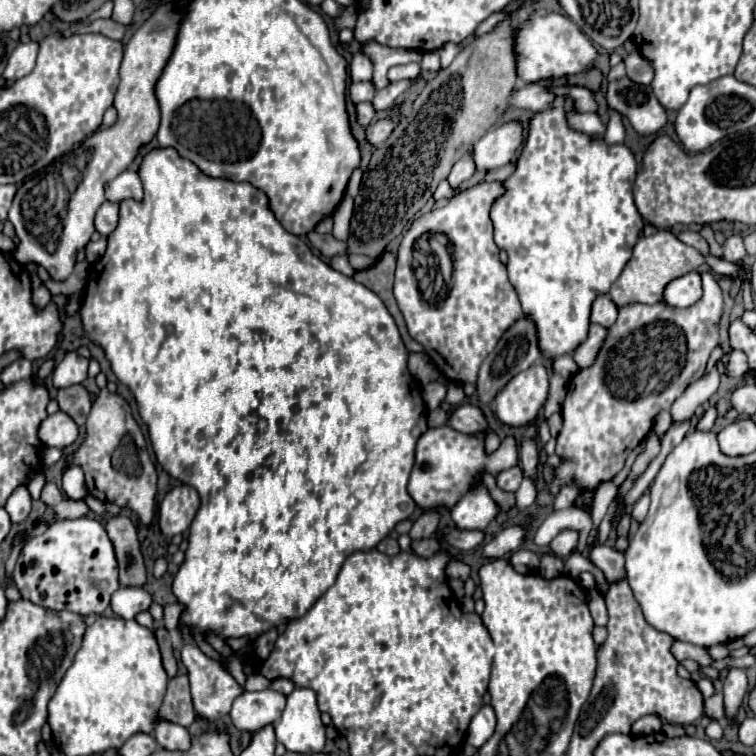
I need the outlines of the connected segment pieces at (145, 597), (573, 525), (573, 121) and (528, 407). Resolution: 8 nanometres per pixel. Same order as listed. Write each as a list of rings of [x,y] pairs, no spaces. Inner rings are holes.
[[[118,588],[112,596],[112,612],[124,620],[134,620],[136,614],[148,610],[152,606],[152,594],[144,588]]]
[[[564,508],[564,510],[558,510],[558,512],[552,512],[534,532],[534,542],[538,546],[548,546],[562,530],[574,530],[578,532],[579,542],[576,547],[580,553],[587,550],[588,534],[592,530],[592,516],[586,508]]]
[[[568,100],[568,124],[574,130],[594,134],[594,136],[604,136],[604,132],[606,132],[606,126],[598,118],[598,114],[576,114],[576,112],[572,112],[570,100]]]
[[[534,364],[534,368],[528,368],[520,374],[516,374],[494,398],[496,404],[496,416],[503,424],[512,427],[521,427],[532,422],[538,412],[544,408],[544,402],[548,398],[548,370],[544,364]]]

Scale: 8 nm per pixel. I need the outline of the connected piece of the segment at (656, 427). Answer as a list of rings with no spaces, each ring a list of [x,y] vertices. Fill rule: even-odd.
[[[662,411],[656,416],[654,420],[653,431],[656,433],[661,441],[663,440],[670,425],[671,416],[668,411]]]

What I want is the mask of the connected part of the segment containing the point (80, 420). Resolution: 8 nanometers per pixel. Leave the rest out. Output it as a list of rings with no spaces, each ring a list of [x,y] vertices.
[[[82,384],[60,388],[56,400],[58,400],[62,412],[66,412],[78,426],[84,426],[84,422],[86,422],[86,418],[90,414],[92,402],[90,402],[88,390]]]

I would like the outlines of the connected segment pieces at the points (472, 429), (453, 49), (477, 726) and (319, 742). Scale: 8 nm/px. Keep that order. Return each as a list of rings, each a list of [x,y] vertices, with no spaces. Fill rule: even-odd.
[[[462,404],[460,408],[456,408],[456,412],[448,420],[448,426],[472,436],[488,434],[488,422],[486,422],[484,412],[472,404]]]
[[[447,43],[442,46],[442,48],[438,50],[441,62],[440,70],[447,68],[451,64],[450,61],[457,56],[460,50],[461,48],[454,43]]]
[[[482,706],[480,712],[470,722],[466,742],[470,746],[480,748],[494,734],[494,728],[496,728],[496,716],[494,716],[492,706]]]
[[[294,688],[294,692],[286,696],[286,708],[282,716],[274,722],[274,730],[276,730],[276,740],[282,742],[292,752],[320,752],[324,748],[326,728],[320,720],[316,692],[312,688]]]

